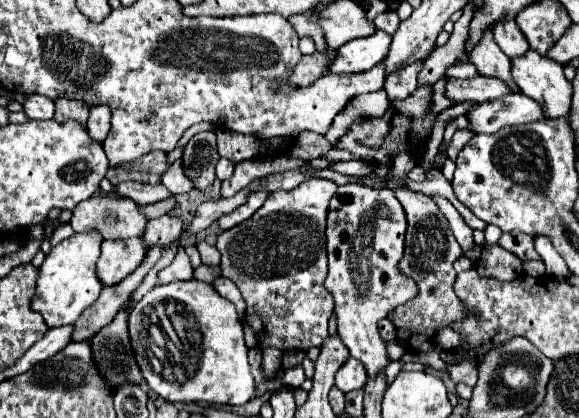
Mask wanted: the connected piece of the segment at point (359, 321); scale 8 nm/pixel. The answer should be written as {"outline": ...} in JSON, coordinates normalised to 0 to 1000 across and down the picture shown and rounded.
{"outline":[[[596,440],[585,445],[585,459],[572,478],[561,555],[568,608],[561,689],[579,713],[585,804],[592,823],[599,823],[606,852],[630,871],[637,904],[655,900],[672,871],[668,828],[655,804],[651,770],[686,727],[699,727],[720,703],[713,670],[686,646],[696,612],[699,550],[699,507],[675,455]]]}

